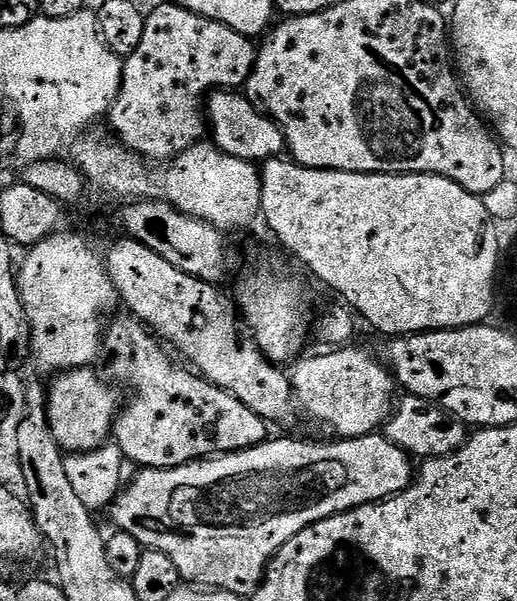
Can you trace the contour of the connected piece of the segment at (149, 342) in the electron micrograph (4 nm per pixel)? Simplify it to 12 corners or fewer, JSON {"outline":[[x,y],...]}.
{"outline":[[142,321],[106,326],[131,392],[114,444],[143,469],[262,445],[264,419],[170,357]]}

